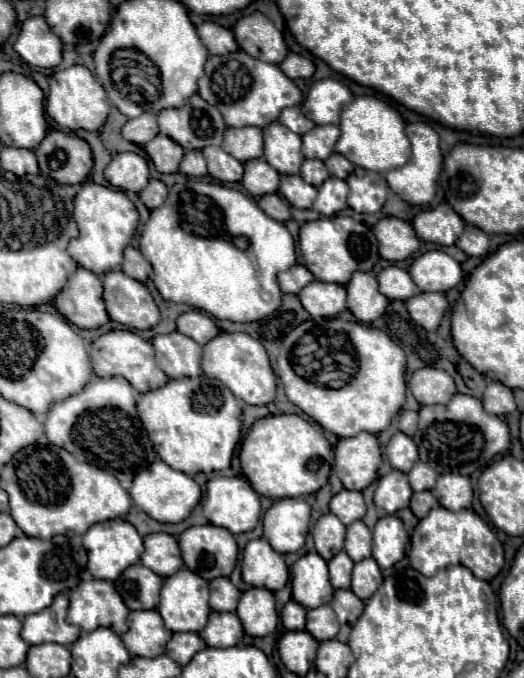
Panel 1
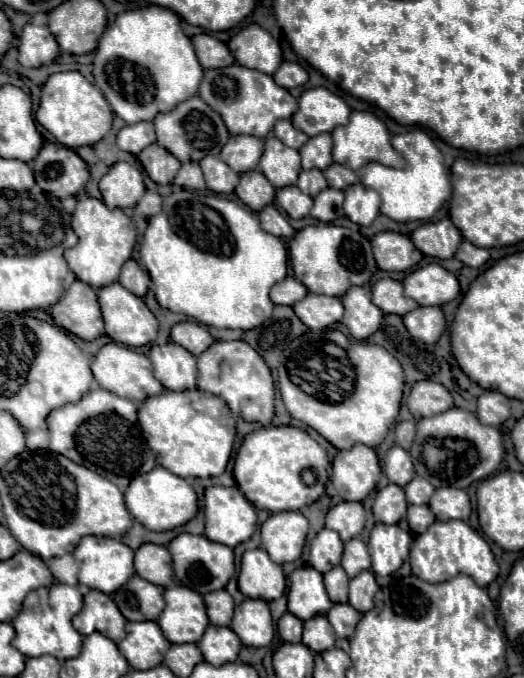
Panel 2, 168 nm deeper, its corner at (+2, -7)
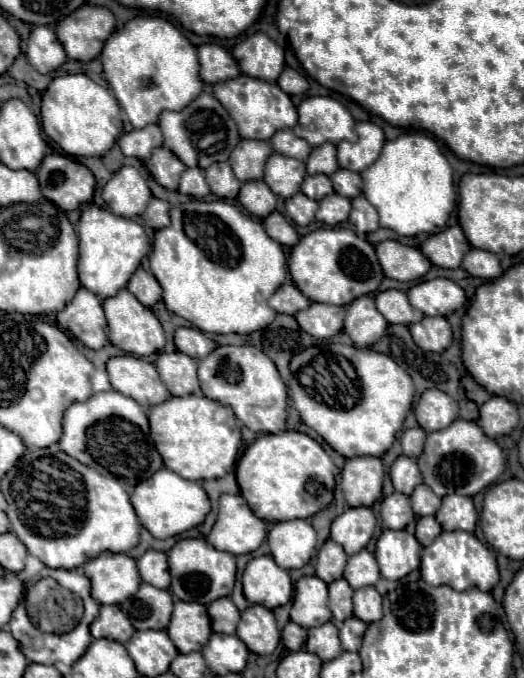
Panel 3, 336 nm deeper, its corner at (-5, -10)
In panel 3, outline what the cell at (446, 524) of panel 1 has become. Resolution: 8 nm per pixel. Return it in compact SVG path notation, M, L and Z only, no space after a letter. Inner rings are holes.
M443 531L435 543L427 545L421 553L421 577L425 583L449 585L455 591L469 591L473 587L491 591L499 581L495 553L487 549L473 533L465 531Z

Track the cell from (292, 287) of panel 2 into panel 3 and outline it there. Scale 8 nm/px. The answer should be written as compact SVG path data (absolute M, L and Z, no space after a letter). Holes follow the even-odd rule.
M281 285L269 299L269 307L285 315L295 315L297 311L307 309L309 305L311 301L295 285Z

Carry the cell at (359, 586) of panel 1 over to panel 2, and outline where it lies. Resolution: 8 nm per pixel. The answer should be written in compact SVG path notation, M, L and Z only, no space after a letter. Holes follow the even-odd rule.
M364 570L358 576L350 578L350 600L348 602L358 612L364 614L364 612L372 610L372 606L374 606L372 598L374 598L376 590L378 590L378 584L376 584L374 574L370 570Z

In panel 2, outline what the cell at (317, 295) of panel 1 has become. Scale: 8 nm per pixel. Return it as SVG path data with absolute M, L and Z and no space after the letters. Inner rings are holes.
M312 292L292 308L296 316L312 330L326 330L328 326L340 322L344 316L344 304L340 304L340 298L316 296Z

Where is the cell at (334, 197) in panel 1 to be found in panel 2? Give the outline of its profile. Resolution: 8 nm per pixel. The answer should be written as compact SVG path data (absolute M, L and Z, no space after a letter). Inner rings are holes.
M326 188L314 198L310 216L318 218L320 222L334 222L344 216L342 204L344 204L344 192L336 188Z

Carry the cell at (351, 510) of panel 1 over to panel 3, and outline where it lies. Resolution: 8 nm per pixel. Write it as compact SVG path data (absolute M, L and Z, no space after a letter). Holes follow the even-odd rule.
M369 507L347 509L331 523L331 541L339 543L347 555L355 555L373 537L375 523L377 519Z

